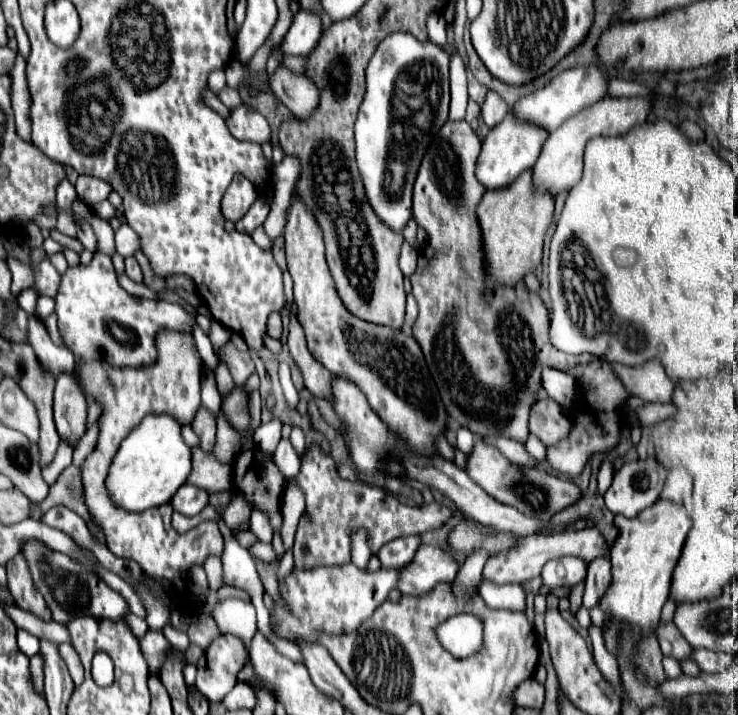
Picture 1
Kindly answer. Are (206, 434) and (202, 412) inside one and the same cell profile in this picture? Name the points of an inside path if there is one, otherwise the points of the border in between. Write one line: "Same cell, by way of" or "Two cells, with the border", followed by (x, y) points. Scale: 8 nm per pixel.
Same cell, by way of (206, 423)

